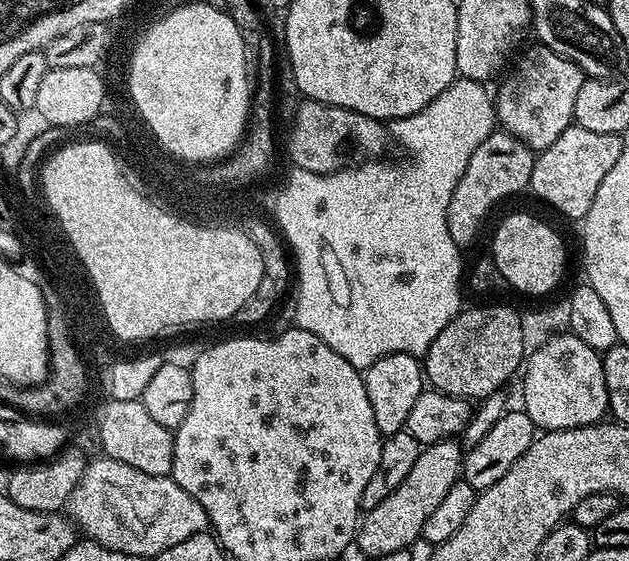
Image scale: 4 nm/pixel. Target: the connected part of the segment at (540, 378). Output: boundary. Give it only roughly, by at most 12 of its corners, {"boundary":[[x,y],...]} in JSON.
{"boundary":[[570,331],[526,358],[523,411],[544,432],[608,414],[602,356]]}

